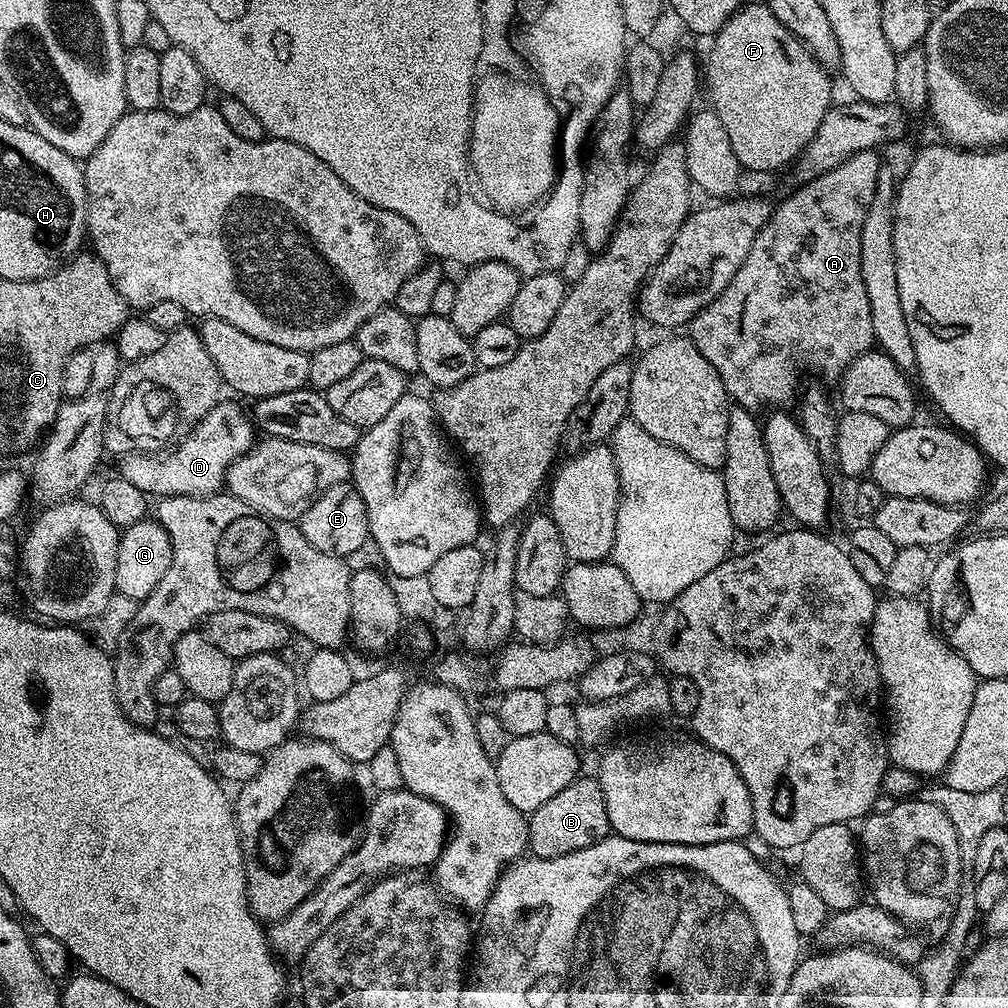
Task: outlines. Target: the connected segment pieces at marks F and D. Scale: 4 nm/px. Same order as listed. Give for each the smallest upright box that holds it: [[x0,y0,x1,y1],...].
[[706,3,833,173],[118,398,254,498]]

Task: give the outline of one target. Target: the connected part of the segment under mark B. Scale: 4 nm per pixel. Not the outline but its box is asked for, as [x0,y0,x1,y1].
[527,774,610,858]

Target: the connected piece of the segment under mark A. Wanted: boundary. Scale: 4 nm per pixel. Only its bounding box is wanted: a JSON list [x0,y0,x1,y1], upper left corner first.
[690,150,882,410]

